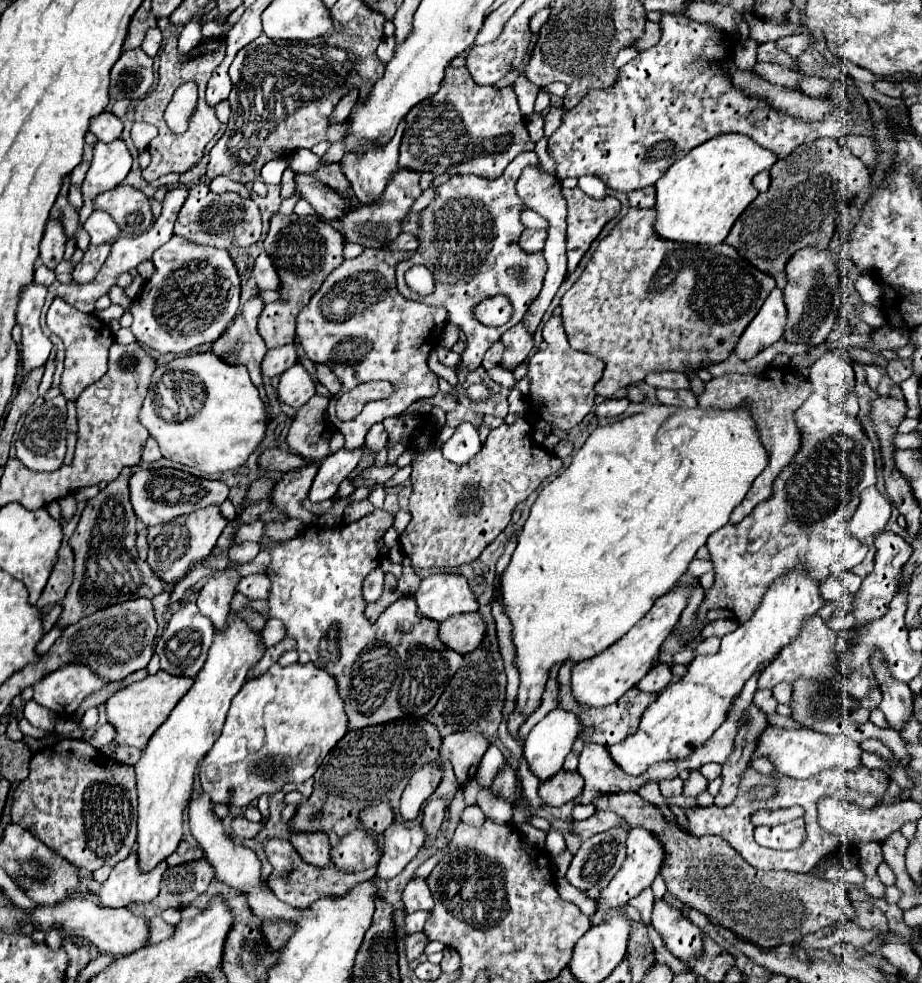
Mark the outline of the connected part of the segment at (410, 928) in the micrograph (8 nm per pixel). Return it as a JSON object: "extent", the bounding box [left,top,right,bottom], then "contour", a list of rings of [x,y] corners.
{"extent":[405,910,431,934],"contour":[[[417,910],[415,914],[409,914],[407,916],[407,920],[405,920],[405,930],[407,930],[407,934],[413,934],[413,932],[421,932],[423,928],[425,928],[425,924],[427,924],[427,920],[431,918],[431,912],[427,910]]]}

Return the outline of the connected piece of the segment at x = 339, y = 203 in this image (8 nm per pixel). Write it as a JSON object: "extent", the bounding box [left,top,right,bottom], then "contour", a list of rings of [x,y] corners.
{"extent":[295,174,357,220],"contour":[[[295,174],[295,188],[301,198],[305,198],[315,212],[325,220],[337,220],[347,208],[355,208],[357,200],[351,198],[351,202],[345,202],[337,192],[323,186],[317,178],[307,174]]]}

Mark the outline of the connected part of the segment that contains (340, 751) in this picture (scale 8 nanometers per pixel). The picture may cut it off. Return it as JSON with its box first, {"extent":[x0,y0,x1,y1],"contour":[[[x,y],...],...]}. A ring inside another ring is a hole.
{"extent":[287,718,441,838],"contour":[[[399,718],[399,720],[385,722],[385,724],[347,732],[339,740],[339,744],[331,750],[331,754],[327,754],[327,758],[323,760],[323,766],[319,766],[319,770],[315,772],[313,794],[303,804],[299,804],[295,816],[287,824],[289,832],[325,832],[325,834],[335,832],[341,838],[343,834],[349,834],[351,830],[355,830],[355,826],[359,826],[359,814],[365,806],[369,806],[371,802],[383,802],[383,800],[391,802],[391,808],[395,814],[395,824],[407,824],[399,814],[401,792],[405,790],[413,772],[417,772],[421,766],[425,766],[429,762],[439,760],[439,746],[441,746],[441,736],[439,736],[437,728],[427,720]],[[317,810],[327,810],[327,812],[321,816],[319,822],[311,822],[311,816]]]}

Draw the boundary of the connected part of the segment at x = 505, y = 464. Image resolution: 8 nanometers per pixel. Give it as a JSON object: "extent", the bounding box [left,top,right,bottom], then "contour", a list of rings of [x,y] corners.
{"extent":[383,412,561,568],"contour":[[[407,412],[401,416],[391,416],[383,420],[385,430],[389,432],[389,448],[403,438],[407,440],[407,450],[413,454],[413,494],[409,498],[411,506],[411,522],[407,524],[407,530],[401,534],[401,546],[403,552],[413,560],[413,568],[457,568],[461,564],[473,562],[511,522],[511,512],[515,508],[515,502],[523,502],[543,480],[557,474],[561,470],[561,458],[547,452],[543,446],[537,446],[531,442],[533,428],[527,420],[517,420],[515,424],[503,424],[490,431],[485,444],[473,460],[467,464],[453,464],[443,458],[441,446],[437,446],[437,428],[419,412]]]}

